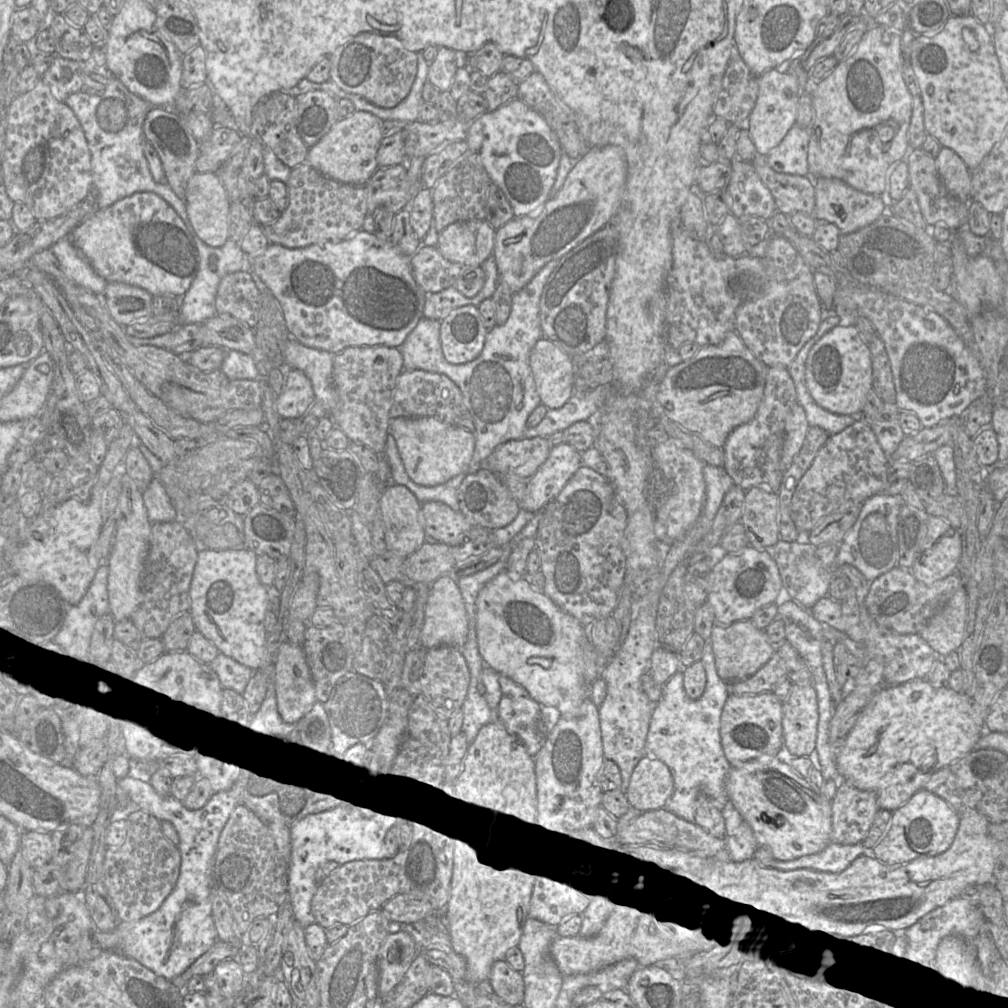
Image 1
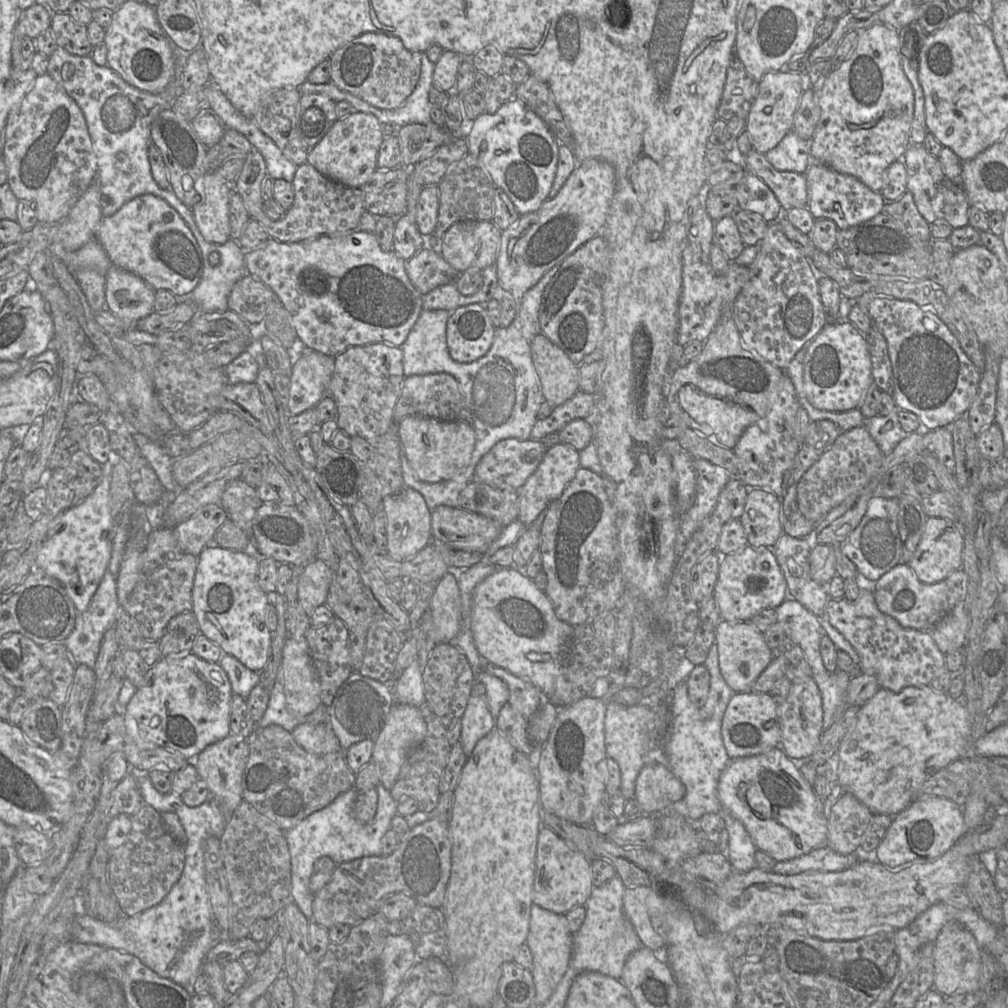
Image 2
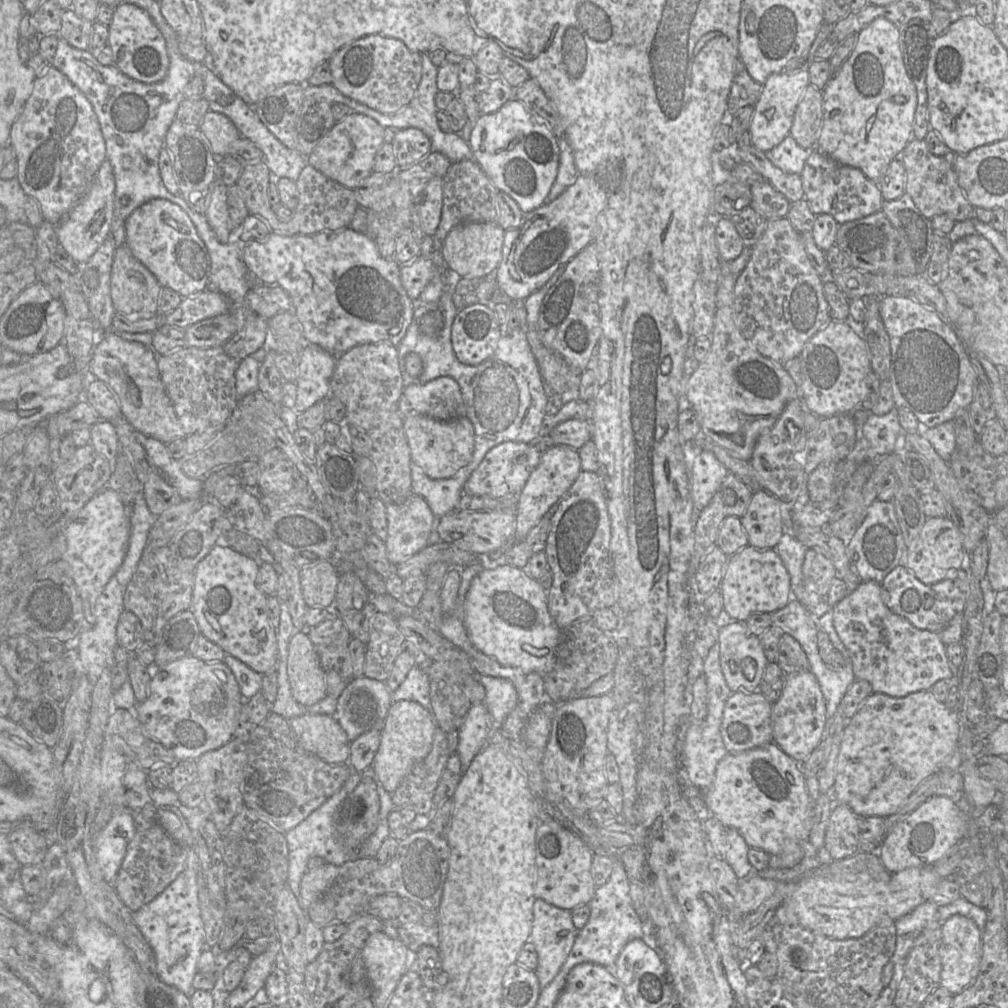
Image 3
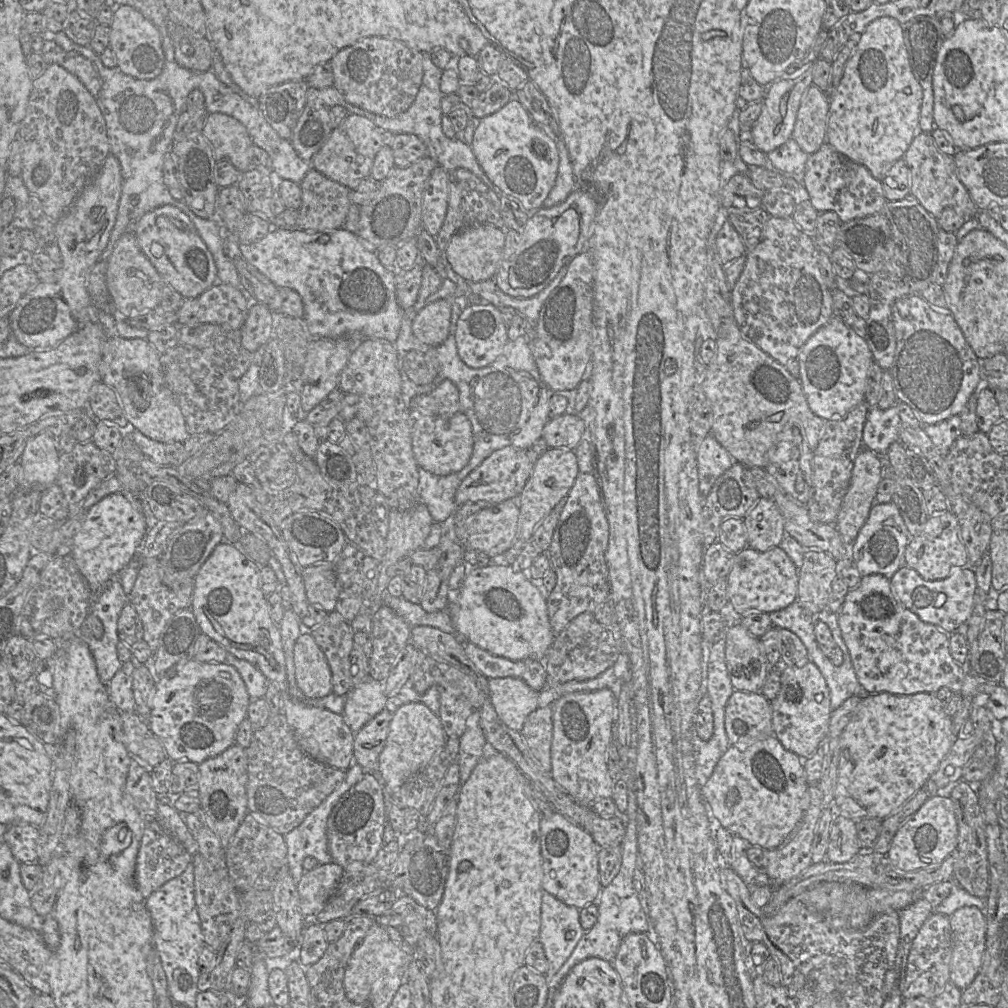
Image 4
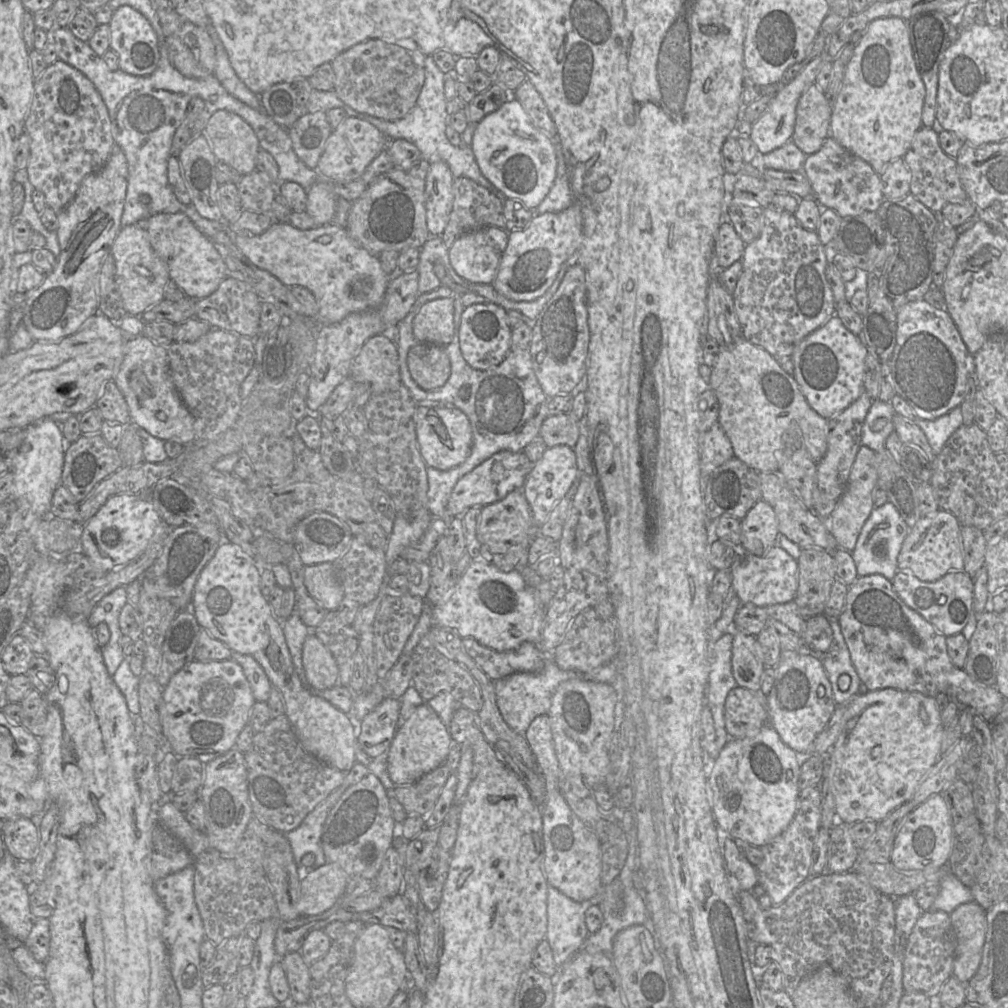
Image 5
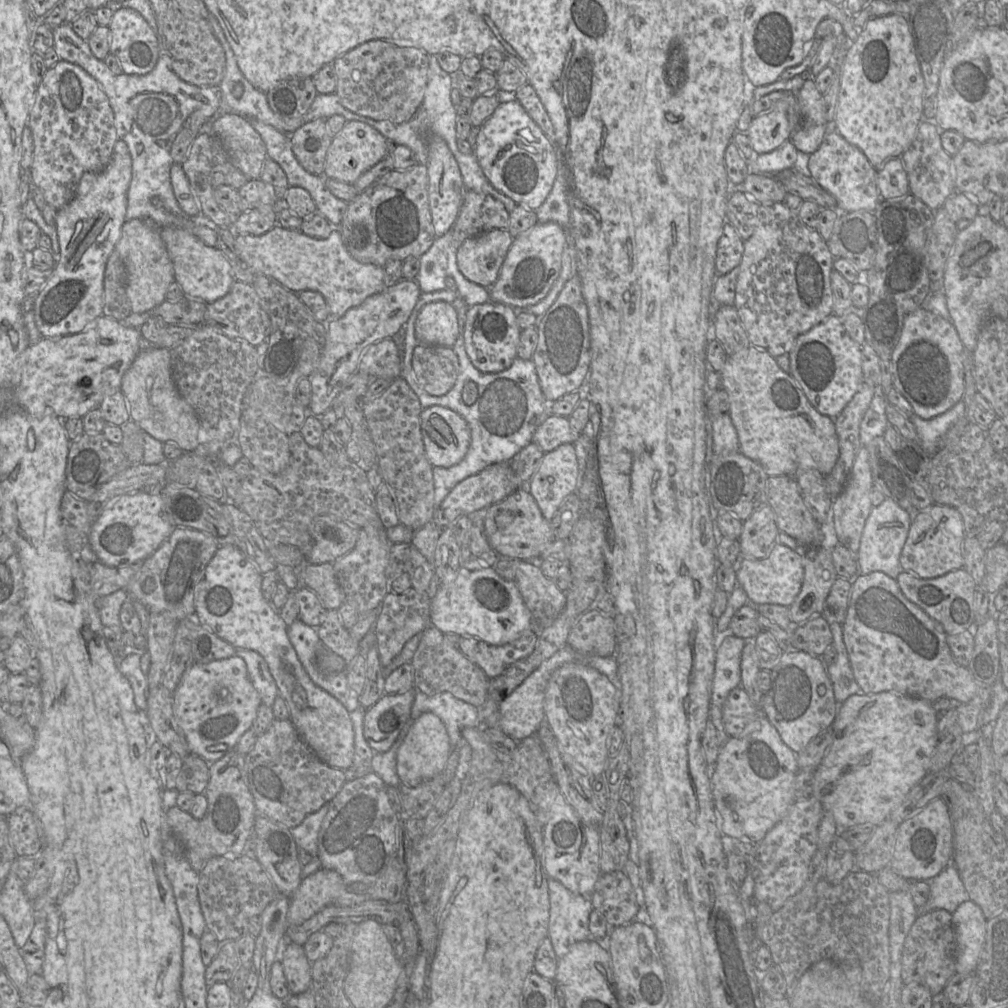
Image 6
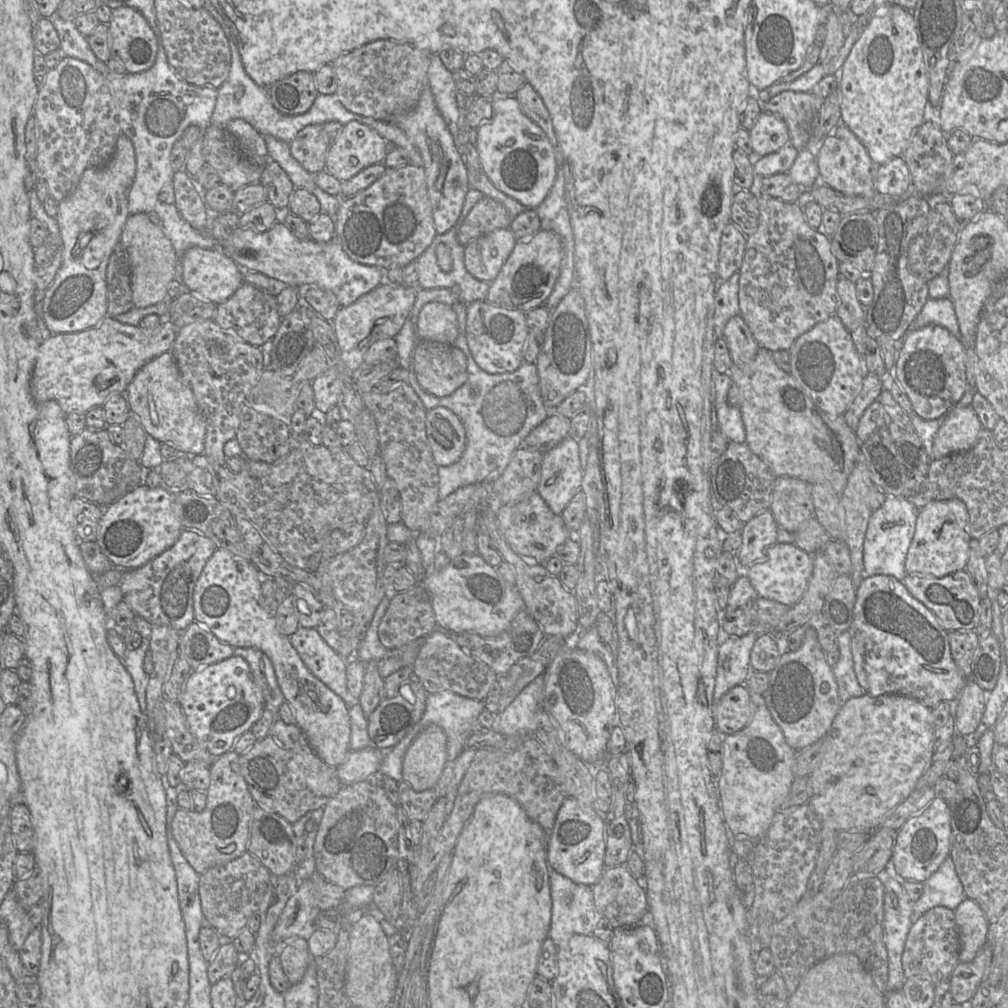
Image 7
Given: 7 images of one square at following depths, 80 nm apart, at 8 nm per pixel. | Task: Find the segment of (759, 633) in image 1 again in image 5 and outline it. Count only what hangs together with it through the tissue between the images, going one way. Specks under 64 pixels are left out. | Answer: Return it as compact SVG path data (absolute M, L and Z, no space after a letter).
M733 632L731 666L738 687L759 693L761 674L766 667L755 637Z

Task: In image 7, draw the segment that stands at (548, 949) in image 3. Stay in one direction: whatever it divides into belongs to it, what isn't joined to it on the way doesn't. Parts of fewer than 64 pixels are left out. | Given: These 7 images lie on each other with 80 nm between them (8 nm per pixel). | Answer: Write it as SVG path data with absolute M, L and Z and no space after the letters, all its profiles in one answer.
M548 865L550 897L552 902L549 937L556 947L567 945L574 934L592 935L600 917L594 905L592 886L574 883Z

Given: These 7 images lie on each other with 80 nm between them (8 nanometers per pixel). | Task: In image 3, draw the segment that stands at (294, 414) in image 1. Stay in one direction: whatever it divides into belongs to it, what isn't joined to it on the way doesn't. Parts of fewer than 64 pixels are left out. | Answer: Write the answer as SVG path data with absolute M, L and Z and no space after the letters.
M307 342L298 360L294 412L303 412L330 396L330 379L336 360L337 356Z

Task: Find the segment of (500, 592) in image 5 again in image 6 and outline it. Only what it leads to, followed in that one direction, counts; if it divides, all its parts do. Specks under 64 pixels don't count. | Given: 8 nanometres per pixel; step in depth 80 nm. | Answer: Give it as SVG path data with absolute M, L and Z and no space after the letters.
M475 557L461 563L455 573L447 574L430 602L431 625L443 633L476 637L490 645L504 645L516 639L522 632L534 628L532 614L525 605L515 581L504 579L496 572L494 566L485 565Z

